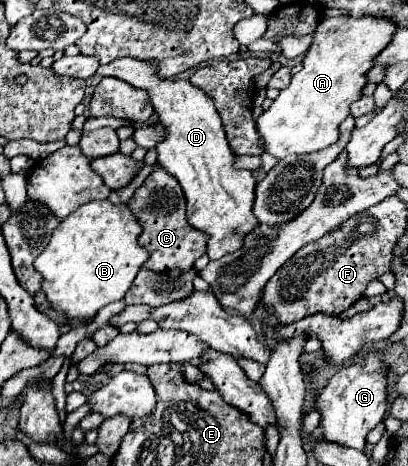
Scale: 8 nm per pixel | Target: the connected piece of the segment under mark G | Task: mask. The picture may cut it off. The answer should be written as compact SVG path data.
M366 354L364 362L340 368L330 382L324 386L316 400L316 410L320 412L320 438L324 442L336 442L346 448L366 450L366 436L384 420L386 414L386 386L388 380L384 376L386 364L378 354Z

